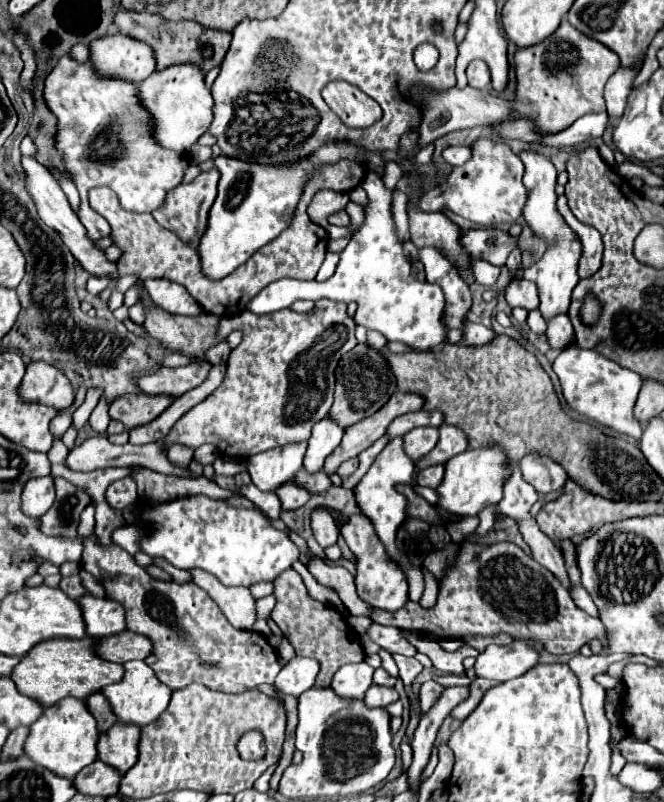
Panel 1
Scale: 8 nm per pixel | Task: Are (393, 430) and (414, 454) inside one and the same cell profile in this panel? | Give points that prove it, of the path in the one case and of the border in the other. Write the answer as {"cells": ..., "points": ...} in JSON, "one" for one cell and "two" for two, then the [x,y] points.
{"cells":"two","points":[[403,437],[406,433],[412,431],[412,429],[416,429],[416,427],[432,426],[439,428]]}

